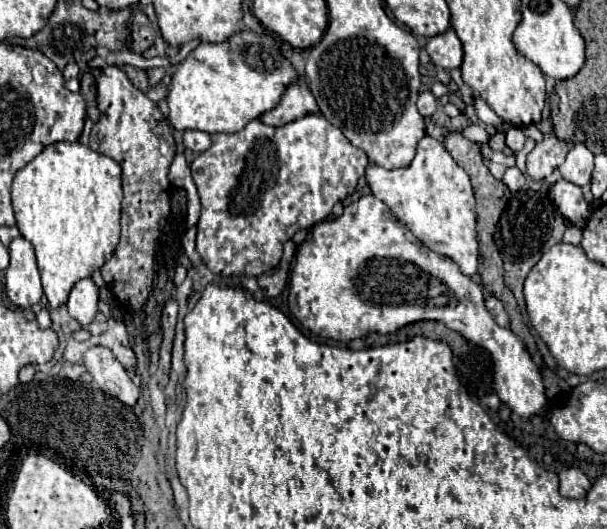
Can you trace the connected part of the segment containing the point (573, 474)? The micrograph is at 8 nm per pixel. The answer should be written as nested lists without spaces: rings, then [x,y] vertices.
[[[576,467],[564,469],[562,473],[558,473],[558,479],[560,479],[560,495],[564,497],[584,497],[590,489],[588,477]]]

